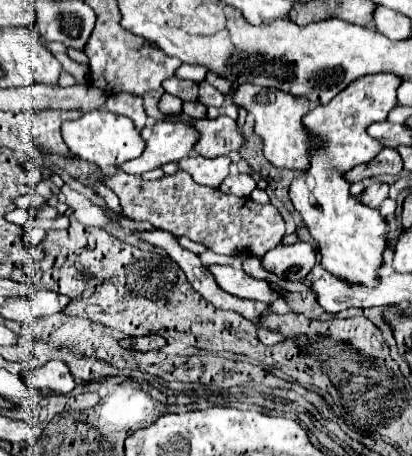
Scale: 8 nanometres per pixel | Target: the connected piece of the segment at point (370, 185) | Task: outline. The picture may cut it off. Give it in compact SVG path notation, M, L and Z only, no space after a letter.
M371 180L371 182L367 182L365 190L359 194L359 202L369 208L379 208L381 202L387 198L387 194L389 194L389 186L385 182Z

